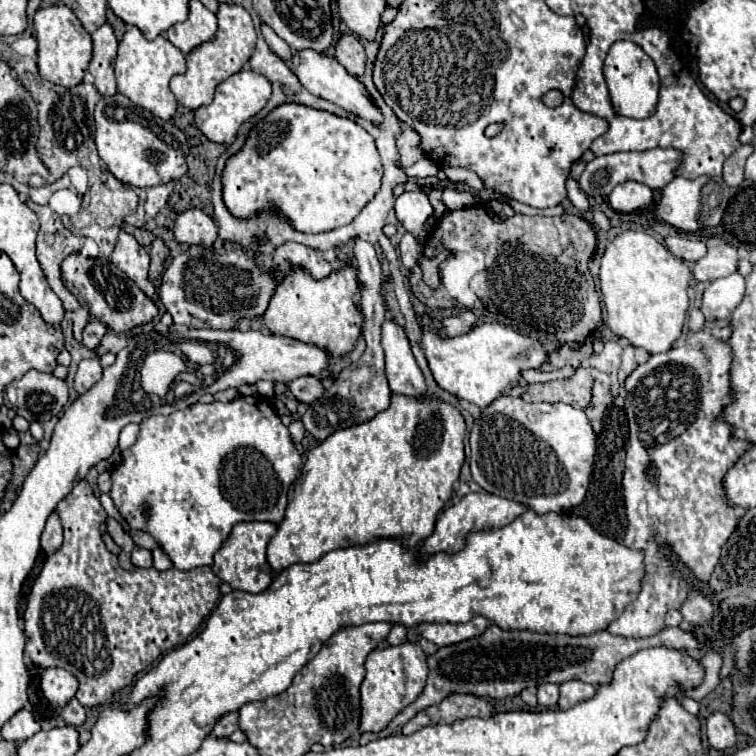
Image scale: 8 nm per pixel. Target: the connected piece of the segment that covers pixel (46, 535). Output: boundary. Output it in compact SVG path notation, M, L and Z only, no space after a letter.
M52 513L48 517L46 529L44 529L42 539L40 539L40 545L42 545L42 551L46 555L52 555L62 547L62 525L60 525L60 519L58 519L56 513Z

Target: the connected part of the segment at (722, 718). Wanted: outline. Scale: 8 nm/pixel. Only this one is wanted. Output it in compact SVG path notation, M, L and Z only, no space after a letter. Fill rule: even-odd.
M712 713L706 721L706 737L714 749L730 749L736 743L736 727L726 713Z

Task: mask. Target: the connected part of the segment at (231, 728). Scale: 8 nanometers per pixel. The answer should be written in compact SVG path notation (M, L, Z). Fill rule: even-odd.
M226 713L222 715L216 725L214 725L214 735L224 735L224 737L230 737L234 731L238 729L238 713Z

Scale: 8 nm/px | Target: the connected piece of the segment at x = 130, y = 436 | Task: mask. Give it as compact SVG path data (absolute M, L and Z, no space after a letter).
M130 423L126 425L119 436L118 447L121 451L128 449L132 446L138 436L139 433L139 424L137 423Z

